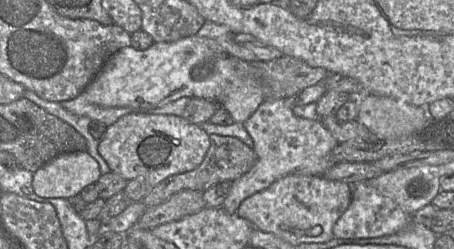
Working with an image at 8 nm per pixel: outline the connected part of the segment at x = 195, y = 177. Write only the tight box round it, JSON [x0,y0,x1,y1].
[141,134,257,208]

